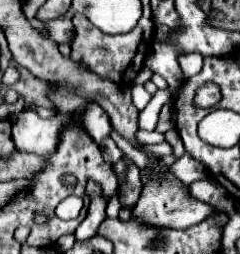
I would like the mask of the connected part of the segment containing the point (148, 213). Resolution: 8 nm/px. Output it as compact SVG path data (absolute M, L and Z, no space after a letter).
M114 129L110 136L122 152L129 156L139 169L149 168L151 170L150 179L147 177L147 181L143 185L141 197L139 197L139 201L137 201L137 205L133 209L133 215L139 215L139 219L147 219L149 223L159 223L159 227L187 229L187 227L197 225L197 223L201 223L207 217L213 217L217 213L217 209L213 205L197 201L195 197L191 197L187 185L183 185L171 171L162 169L158 164L151 163L146 154L136 150L127 139L119 135Z

